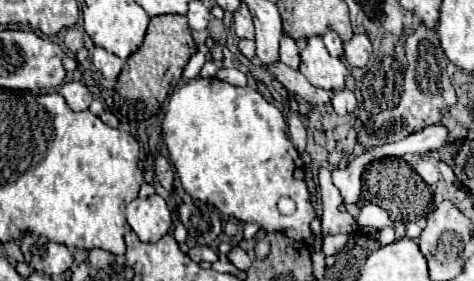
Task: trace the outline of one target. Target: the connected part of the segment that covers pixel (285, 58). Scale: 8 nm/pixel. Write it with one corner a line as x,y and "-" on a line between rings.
286,32
282,34
282,40
280,40
280,62
284,62
286,66
290,68
298,68
300,64
300,54
298,54
298,46
294,42
294,38
290,38

